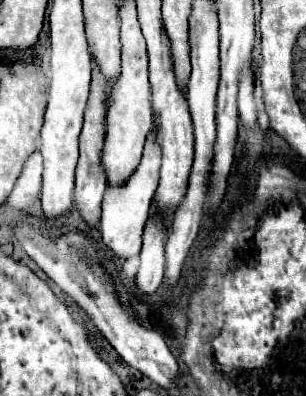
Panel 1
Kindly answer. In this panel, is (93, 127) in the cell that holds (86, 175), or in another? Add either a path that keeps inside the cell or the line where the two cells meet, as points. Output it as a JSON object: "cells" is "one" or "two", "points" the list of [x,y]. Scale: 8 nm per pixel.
{"cells":"one","points":[[83,157]]}

